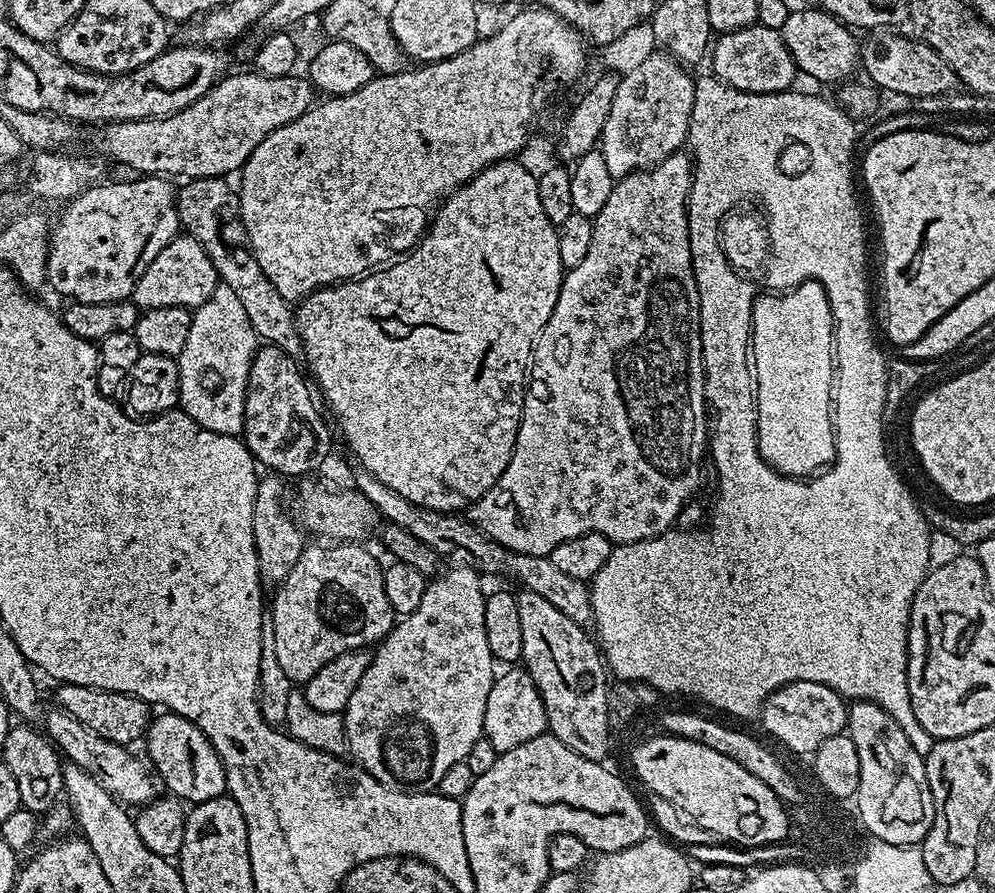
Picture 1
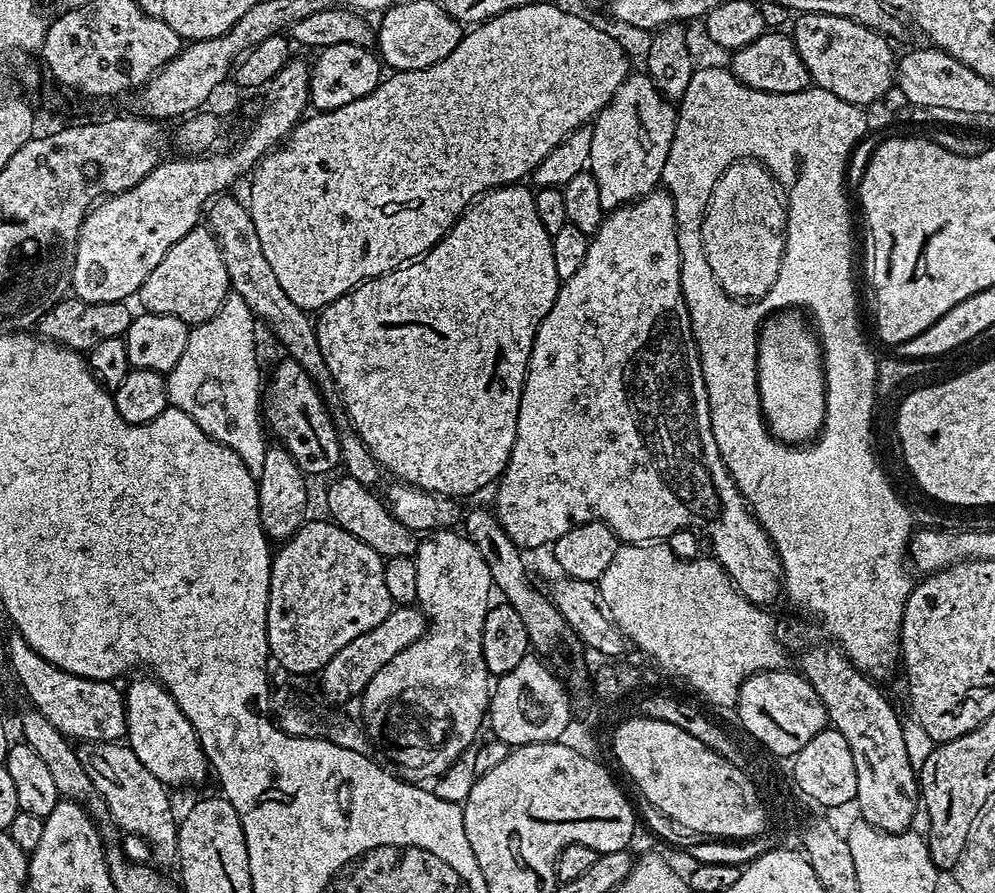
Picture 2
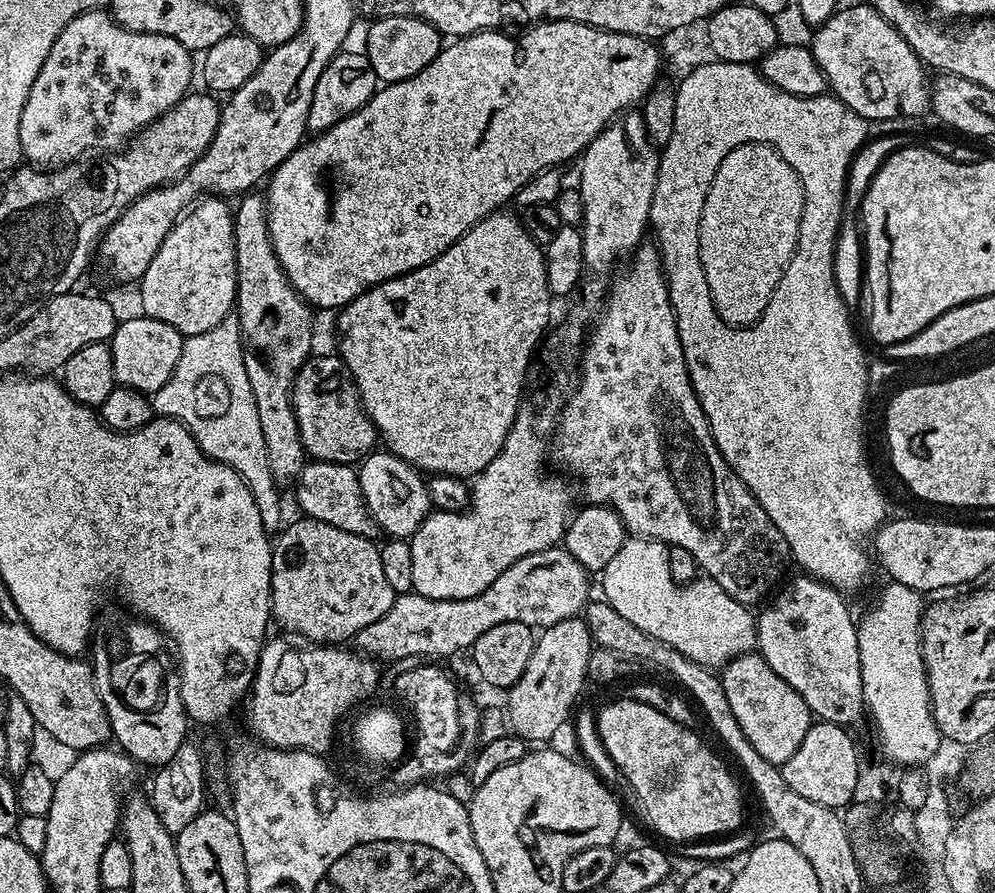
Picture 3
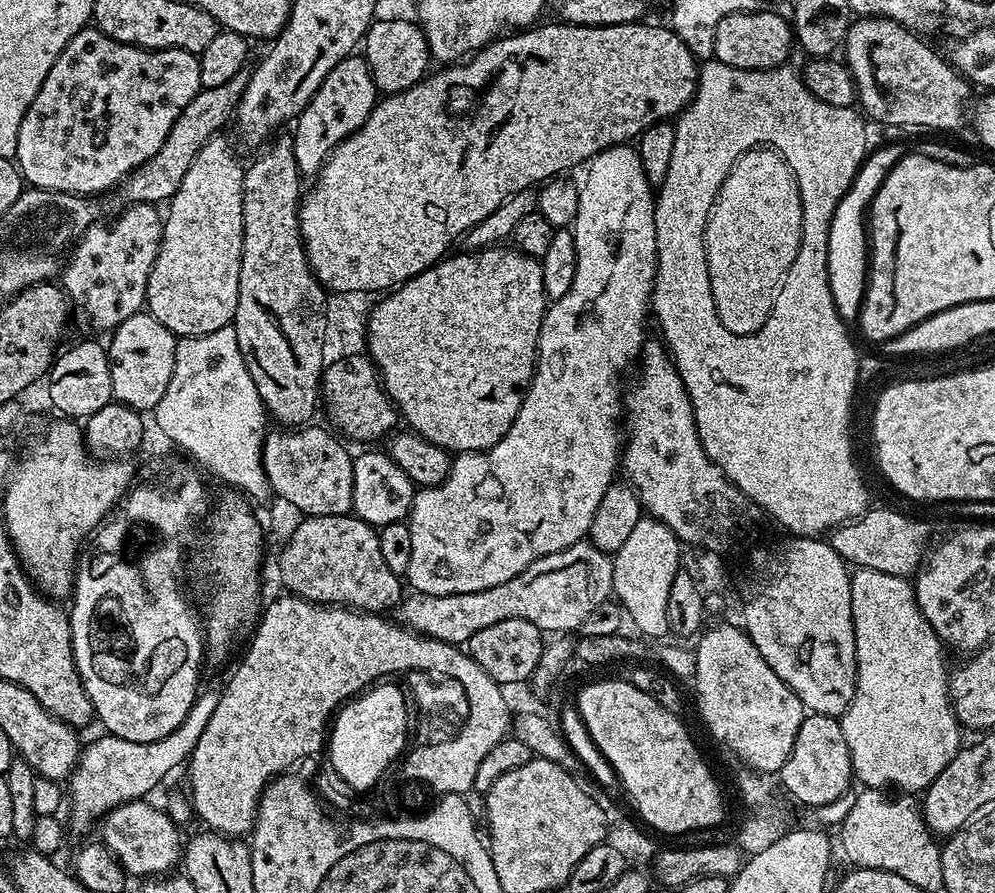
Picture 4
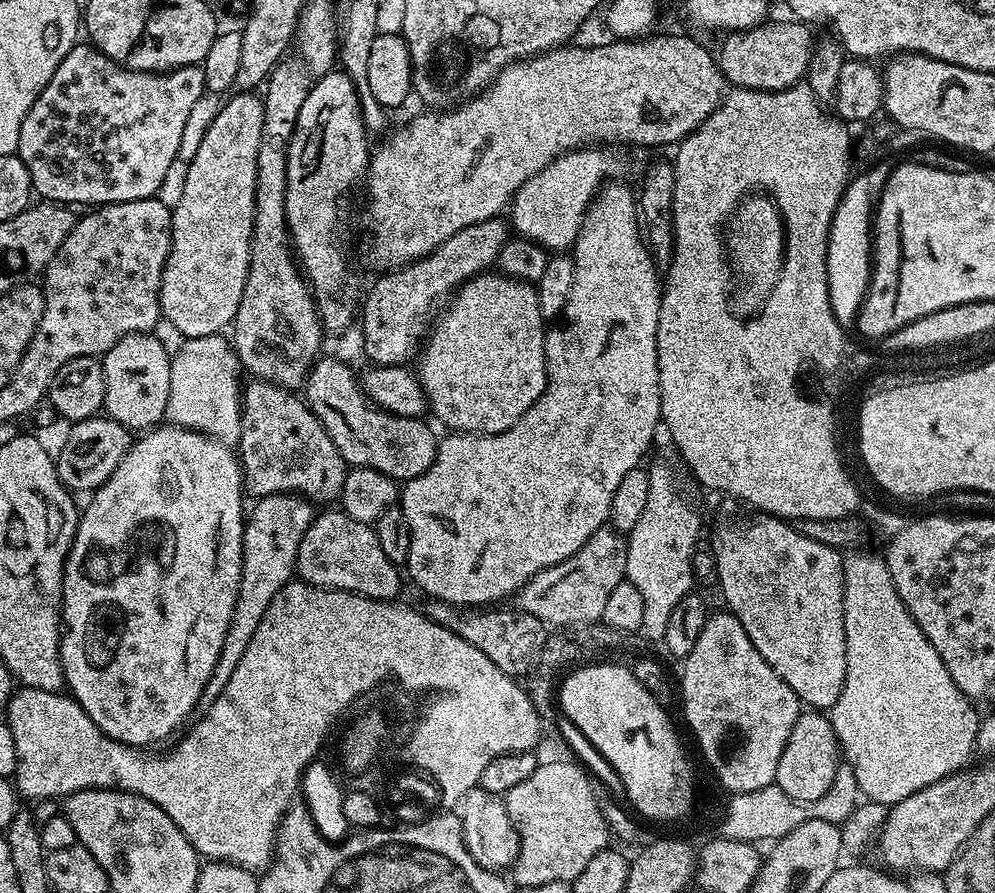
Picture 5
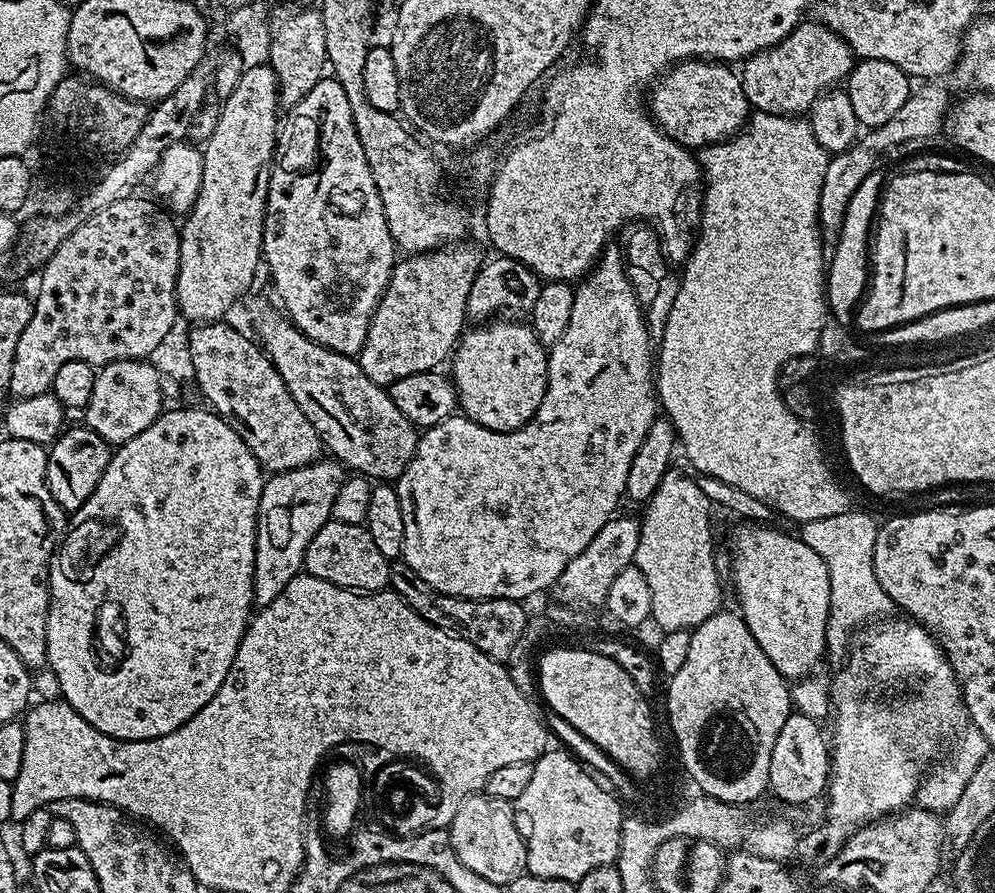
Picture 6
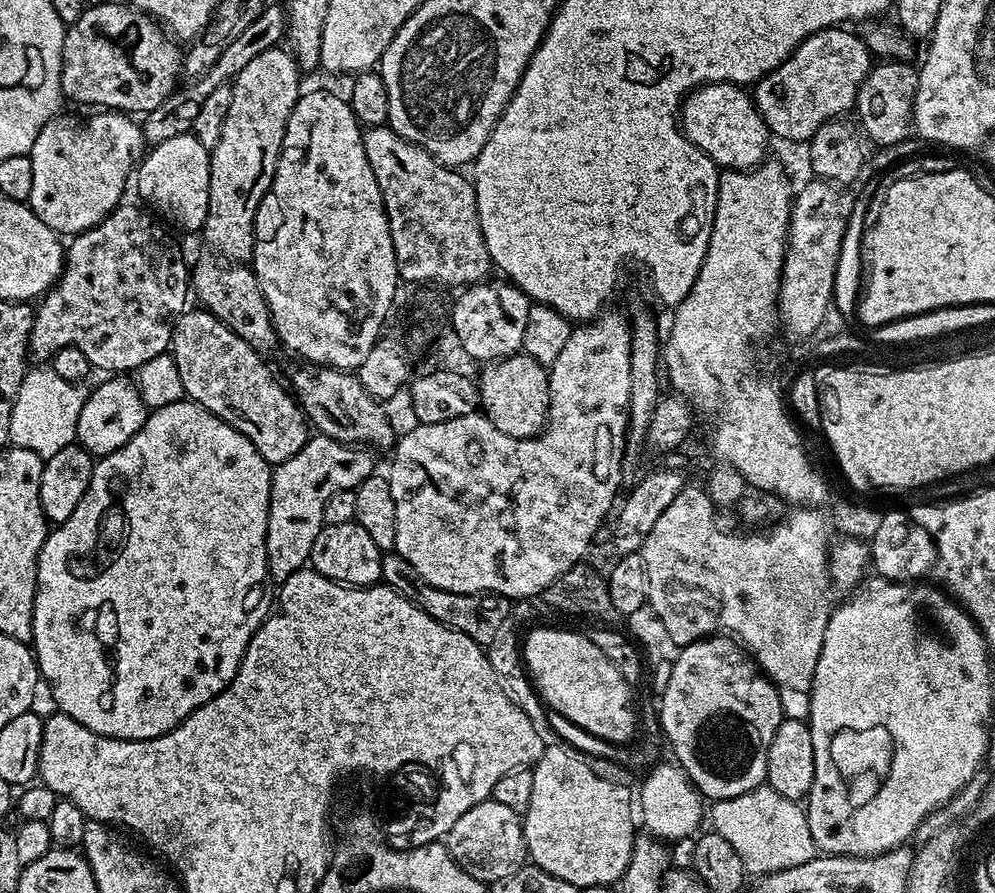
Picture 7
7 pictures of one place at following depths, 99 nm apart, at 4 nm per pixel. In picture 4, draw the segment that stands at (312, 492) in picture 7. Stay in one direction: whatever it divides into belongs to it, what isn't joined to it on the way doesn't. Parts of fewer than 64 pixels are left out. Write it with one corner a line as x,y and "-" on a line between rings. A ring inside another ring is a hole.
201,691
196,697
196,701
190,706
186,718
166,738
158,742
130,742
126,738
118,738
111,734
100,734
93,744
85,743
80,753
80,759
77,760
75,768
72,769
72,775
66,784
66,792
70,797
70,808
72,804
72,824
78,831
84,832
92,823
111,811
112,808
120,804
130,803
132,801
143,801
151,797
150,794
175,770
176,767
183,765
191,756
194,746
198,746
198,738
206,730
206,722
210,722
211,716
220,701
220,692

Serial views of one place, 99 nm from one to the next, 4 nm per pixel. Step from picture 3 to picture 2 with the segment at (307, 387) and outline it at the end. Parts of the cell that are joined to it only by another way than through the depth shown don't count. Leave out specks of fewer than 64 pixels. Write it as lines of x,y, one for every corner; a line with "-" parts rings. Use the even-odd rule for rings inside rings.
291,358
276,364
272,377
267,377
262,388
262,420
267,431
277,436
279,447
287,450
298,466
309,477
315,478
340,464
340,447
336,427
320,397
319,389
310,382
306,370

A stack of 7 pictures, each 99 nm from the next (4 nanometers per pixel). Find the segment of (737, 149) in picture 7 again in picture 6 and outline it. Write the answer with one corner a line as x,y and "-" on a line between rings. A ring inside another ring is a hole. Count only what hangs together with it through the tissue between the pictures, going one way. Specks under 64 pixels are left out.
693,58
690,60
681,60
678,64
673,64
669,67
668,71
663,73
651,85
650,88
650,115
657,124
663,128
664,133
671,138
674,142
678,142
682,147
689,150
699,150
704,148
707,144
719,144
722,140
731,140
741,128
744,127
749,115
750,115
750,105
746,94
742,90
742,82
740,81
739,75
735,71
731,72
729,65
724,62
717,62
711,58

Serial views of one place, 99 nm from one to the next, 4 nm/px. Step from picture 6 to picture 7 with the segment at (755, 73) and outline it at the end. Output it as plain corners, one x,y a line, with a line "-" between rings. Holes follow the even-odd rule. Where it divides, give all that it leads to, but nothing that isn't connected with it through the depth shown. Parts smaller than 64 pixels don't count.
837,26
810,34
810,38
801,42
786,62
756,81
756,108
773,137
807,142
818,126
855,109
856,95
868,69
873,67
874,56
863,39
848,30
847,27

